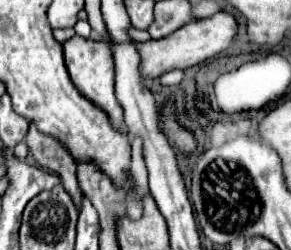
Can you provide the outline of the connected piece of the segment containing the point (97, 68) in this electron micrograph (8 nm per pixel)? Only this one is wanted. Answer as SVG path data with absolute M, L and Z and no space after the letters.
M74 36L68 42L64 42L64 60L66 60L66 68L70 72L70 78L74 82L74 86L80 90L80 94L86 94L84 98L88 98L94 106L98 106L112 122L112 126L116 130L122 130L124 134L128 134L126 126L124 126L124 112L122 106L118 104L116 96L114 96L114 66L112 66L112 52L104 42L94 42L88 38L80 38Z

